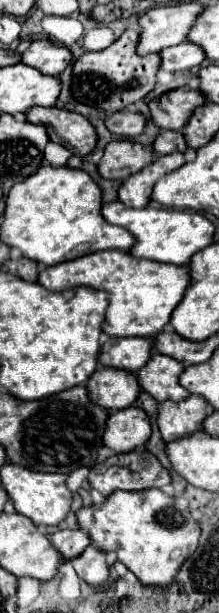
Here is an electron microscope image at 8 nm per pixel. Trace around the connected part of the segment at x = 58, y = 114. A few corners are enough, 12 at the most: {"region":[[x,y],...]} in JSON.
{"region":[[34,106],[32,124],[50,126],[78,156],[92,154],[96,128],[82,114]]}

